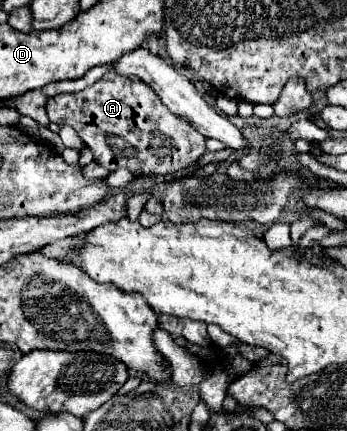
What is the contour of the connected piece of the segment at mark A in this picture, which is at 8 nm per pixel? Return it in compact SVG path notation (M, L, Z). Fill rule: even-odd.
M114 71L106 73L104 79L80 93L50 97L46 113L52 123L70 125L94 153L94 161L108 171L126 167L134 175L172 175L190 169L196 159L206 153L206 139L190 129L186 121L174 117L140 77L128 77Z

